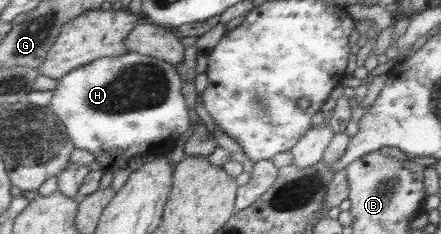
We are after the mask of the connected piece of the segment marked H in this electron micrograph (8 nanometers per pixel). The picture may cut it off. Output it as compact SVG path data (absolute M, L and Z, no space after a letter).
M131 51L115 58L101 57L70 70L56 82L48 106L65 126L74 149L91 152L101 170L111 172L110 189L115 193L129 176L125 164L133 157L175 141L190 128L176 68Z

